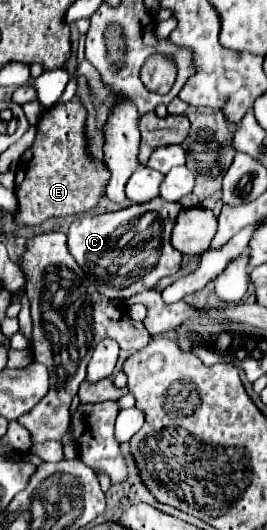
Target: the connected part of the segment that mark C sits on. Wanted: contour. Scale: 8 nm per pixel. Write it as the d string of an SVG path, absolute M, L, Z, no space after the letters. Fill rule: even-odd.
M156 197L148 203L128 205L120 211L80 217L68 231L70 255L96 287L112 289L114 299L128 299L180 269L182 253L170 245L170 233L180 209L180 205Z

